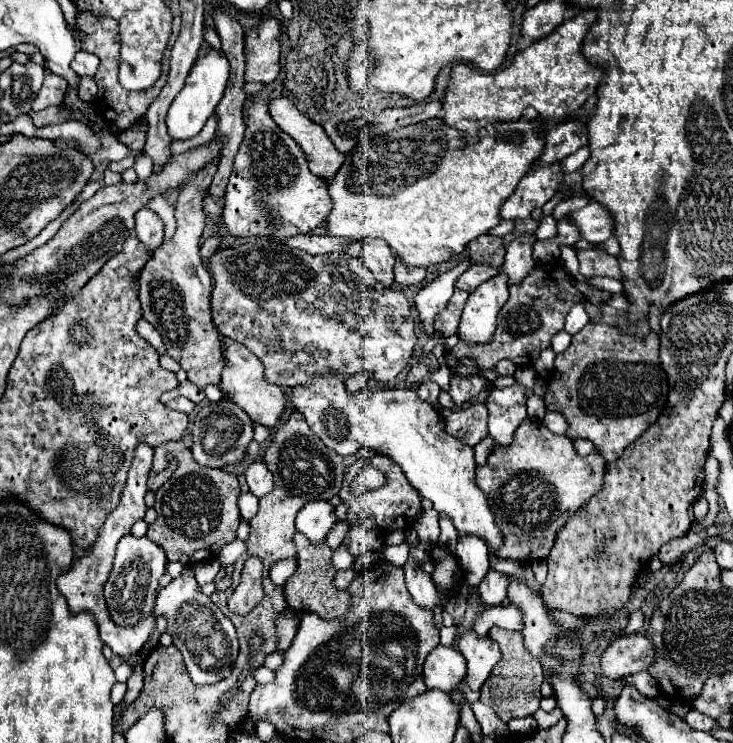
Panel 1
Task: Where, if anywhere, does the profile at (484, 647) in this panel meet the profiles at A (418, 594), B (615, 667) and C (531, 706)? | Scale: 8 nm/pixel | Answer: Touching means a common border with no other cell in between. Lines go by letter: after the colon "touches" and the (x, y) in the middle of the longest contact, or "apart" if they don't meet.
A: apart
B: apart
C: touches (496, 663)

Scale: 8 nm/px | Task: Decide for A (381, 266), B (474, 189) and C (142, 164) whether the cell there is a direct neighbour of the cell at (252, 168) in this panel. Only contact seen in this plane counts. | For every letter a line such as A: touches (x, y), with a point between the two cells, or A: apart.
A: apart
B: touches (331, 204)
C: apart

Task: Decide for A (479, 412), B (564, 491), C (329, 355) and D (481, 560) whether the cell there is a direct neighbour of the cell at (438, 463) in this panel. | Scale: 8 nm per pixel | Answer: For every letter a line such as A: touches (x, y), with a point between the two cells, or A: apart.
A: touches (455, 436)
B: touches (491, 510)
C: touches (319, 375)
D: touches (477, 537)

